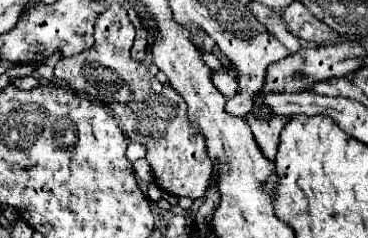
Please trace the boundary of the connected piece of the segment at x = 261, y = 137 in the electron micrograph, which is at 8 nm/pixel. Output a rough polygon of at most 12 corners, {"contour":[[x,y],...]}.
{"contour":[[245,117],[269,161],[275,161],[279,133],[289,117]]}

